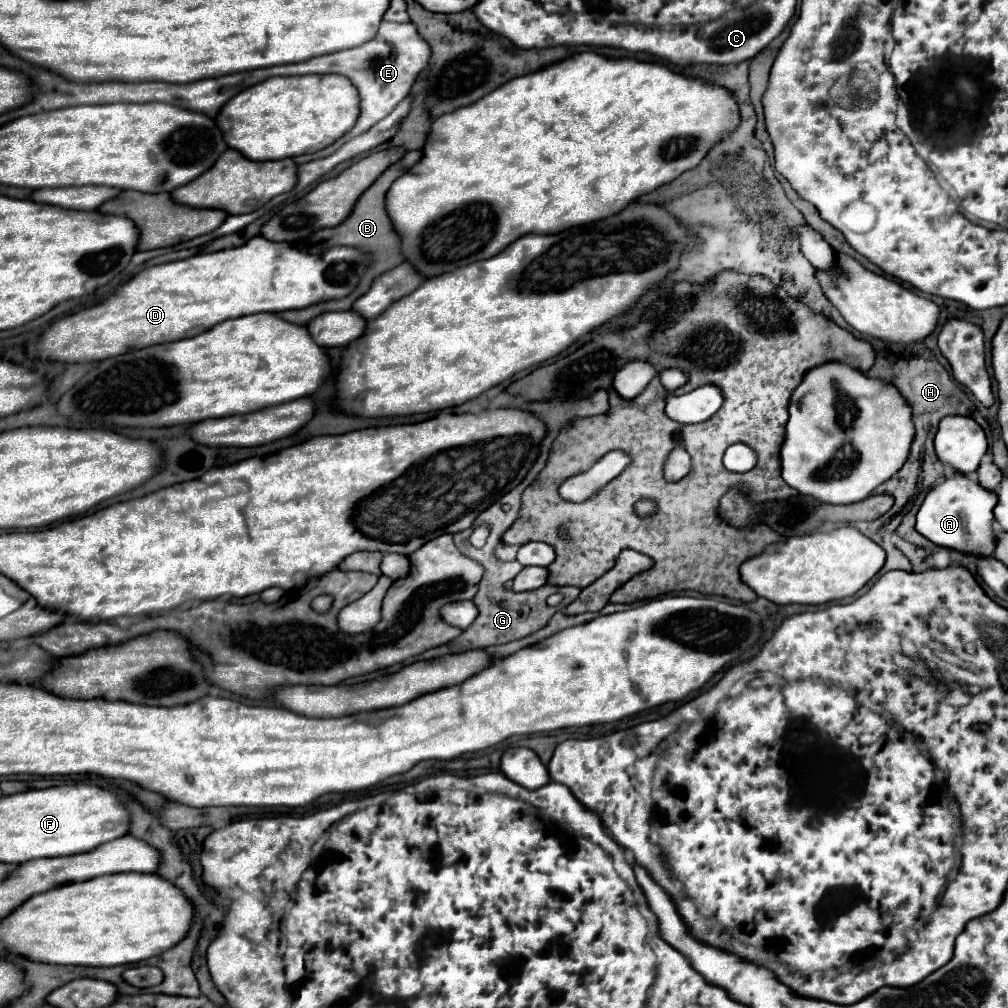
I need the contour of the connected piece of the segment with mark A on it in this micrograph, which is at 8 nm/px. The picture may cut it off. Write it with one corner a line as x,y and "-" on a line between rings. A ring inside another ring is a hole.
954,473
940,485
932,487
916,515
916,531
940,547
964,551
964,553
984,553
992,555
996,543
992,543
994,533
994,509
996,493
982,489
976,481
970,481
962,473

